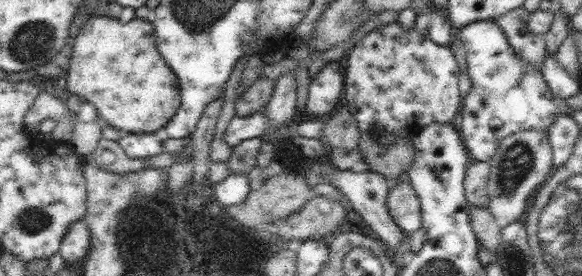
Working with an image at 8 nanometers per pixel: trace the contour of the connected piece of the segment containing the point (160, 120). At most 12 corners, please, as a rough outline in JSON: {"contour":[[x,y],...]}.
{"contour":[[153,25],[75,37],[66,87],[115,129],[163,132],[181,105]]}

